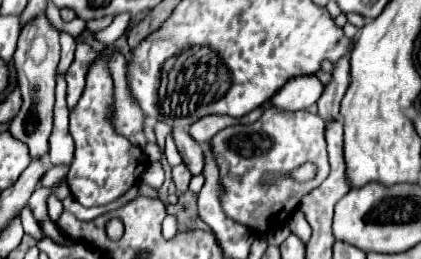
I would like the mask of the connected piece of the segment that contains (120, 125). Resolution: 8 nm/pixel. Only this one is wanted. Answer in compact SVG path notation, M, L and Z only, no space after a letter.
M120 53L108 56L108 65L114 84L114 126L116 132L124 134L132 144L144 148L146 136L144 136L144 114L138 102L131 96L128 90L126 59Z

